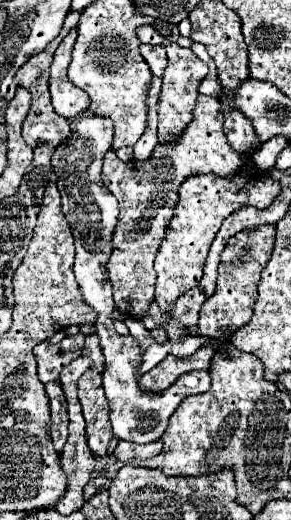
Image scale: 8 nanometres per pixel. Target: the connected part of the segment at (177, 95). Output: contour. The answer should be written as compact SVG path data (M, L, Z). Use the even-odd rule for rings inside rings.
M170 43L166 47L166 53L168 53L168 67L162 75L162 91L160 91L160 105L158 105L158 141L160 143L174 139L188 125L188 121L192 119L194 101L198 97L200 81L208 73L206 63L196 59L196 55L190 49L180 47L178 43Z

